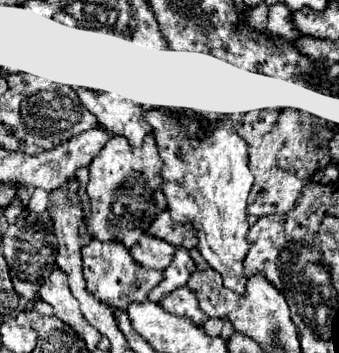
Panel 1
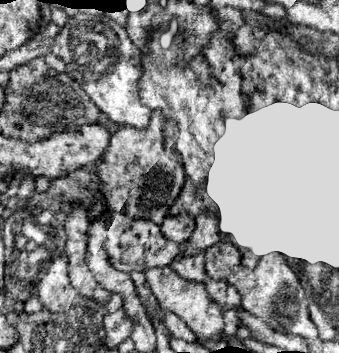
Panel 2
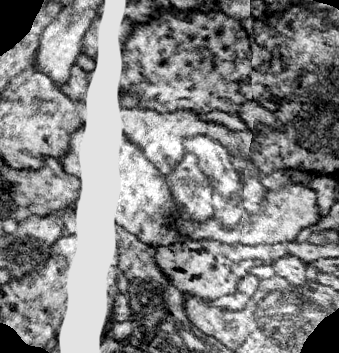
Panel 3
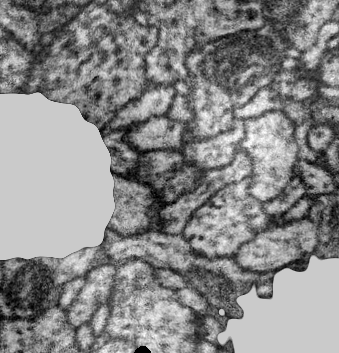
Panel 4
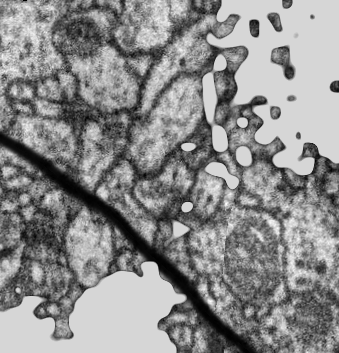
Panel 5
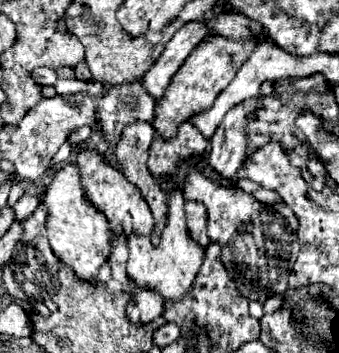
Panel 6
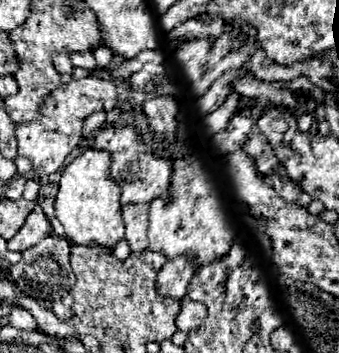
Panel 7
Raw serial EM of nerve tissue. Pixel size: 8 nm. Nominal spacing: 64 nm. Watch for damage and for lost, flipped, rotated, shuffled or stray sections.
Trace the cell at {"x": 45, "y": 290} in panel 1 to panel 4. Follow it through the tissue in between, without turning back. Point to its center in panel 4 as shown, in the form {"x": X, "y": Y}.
{"x": 273, "y": 247}

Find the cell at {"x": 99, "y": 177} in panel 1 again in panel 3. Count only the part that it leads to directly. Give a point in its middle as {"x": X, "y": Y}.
{"x": 140, "y": 202}

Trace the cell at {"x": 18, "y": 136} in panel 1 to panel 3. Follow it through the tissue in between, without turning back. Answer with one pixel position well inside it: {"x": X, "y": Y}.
{"x": 32, "y": 244}

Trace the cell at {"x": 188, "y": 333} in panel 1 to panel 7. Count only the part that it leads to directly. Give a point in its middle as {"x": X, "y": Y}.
{"x": 194, "y": 218}

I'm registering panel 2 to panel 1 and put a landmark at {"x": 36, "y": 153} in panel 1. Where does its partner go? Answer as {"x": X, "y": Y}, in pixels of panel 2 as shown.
{"x": 33, "y": 147}

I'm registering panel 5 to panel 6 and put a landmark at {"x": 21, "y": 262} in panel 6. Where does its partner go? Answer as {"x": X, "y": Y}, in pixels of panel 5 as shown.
{"x": 34, "y": 267}

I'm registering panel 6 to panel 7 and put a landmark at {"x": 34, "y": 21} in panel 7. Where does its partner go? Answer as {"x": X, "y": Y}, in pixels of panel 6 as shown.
{"x": 27, "y": 43}

